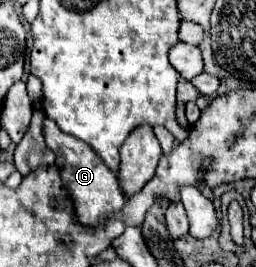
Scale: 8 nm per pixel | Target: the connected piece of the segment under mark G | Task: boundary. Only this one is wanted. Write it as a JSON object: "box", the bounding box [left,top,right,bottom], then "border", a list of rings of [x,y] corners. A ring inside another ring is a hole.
{"box":[44,119,124,225],"border":[[[44,119],[44,137],[48,147],[56,153],[56,167],[60,169],[64,189],[68,191],[72,203],[74,203],[74,219],[82,225],[100,223],[102,217],[108,213],[116,213],[124,207],[124,193],[118,185],[118,177],[106,169],[106,165],[100,161],[100,157],[80,139],[66,135],[58,129],[58,125],[50,119]]]}

